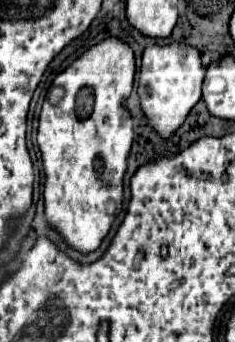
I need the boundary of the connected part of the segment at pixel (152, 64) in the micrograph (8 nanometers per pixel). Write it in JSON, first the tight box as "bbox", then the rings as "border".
{"bbox":[139,42,205,138],"border":[[[185,42],[171,44],[149,44],[143,52],[141,74],[139,74],[139,98],[145,116],[161,138],[169,138],[185,120],[189,110],[201,98],[201,84],[205,78],[205,66],[197,48]]]}

